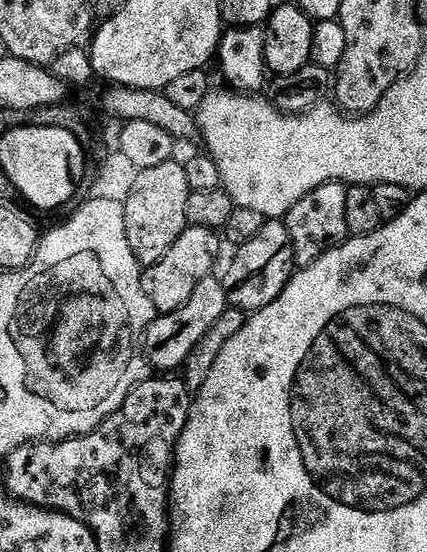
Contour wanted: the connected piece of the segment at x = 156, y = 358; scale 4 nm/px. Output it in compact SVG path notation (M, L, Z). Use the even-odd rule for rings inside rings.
M211 274L192 290L192 298L180 310L175 312L163 312L155 315L152 323L148 325L140 341L140 352L146 355L146 360L152 367L158 368L159 373L173 373L173 368L181 369L192 350L206 335L208 330L218 318L227 310L226 291L221 279L217 275Z

